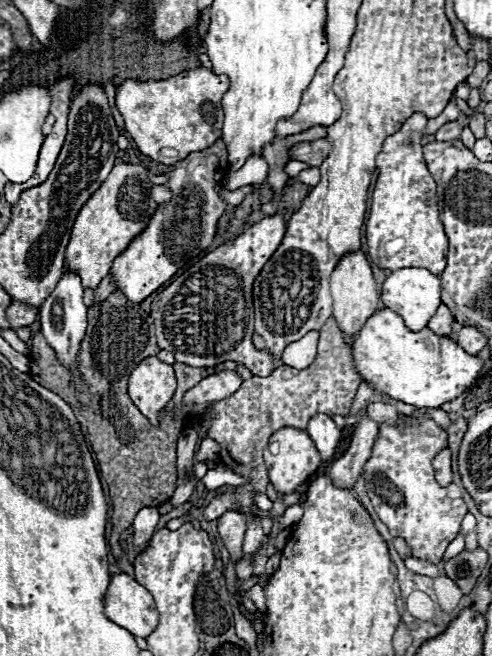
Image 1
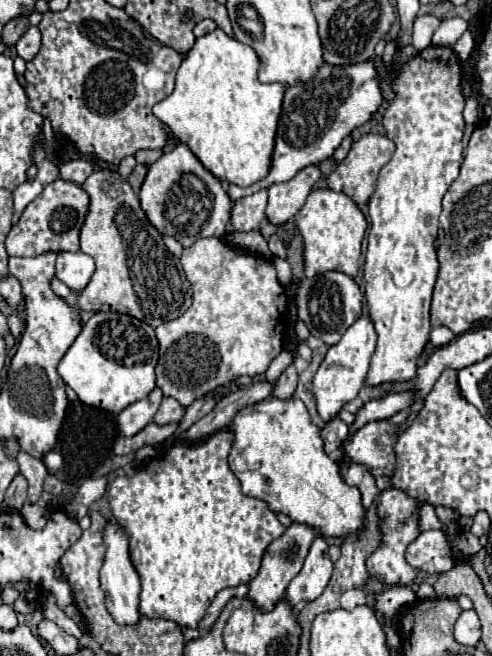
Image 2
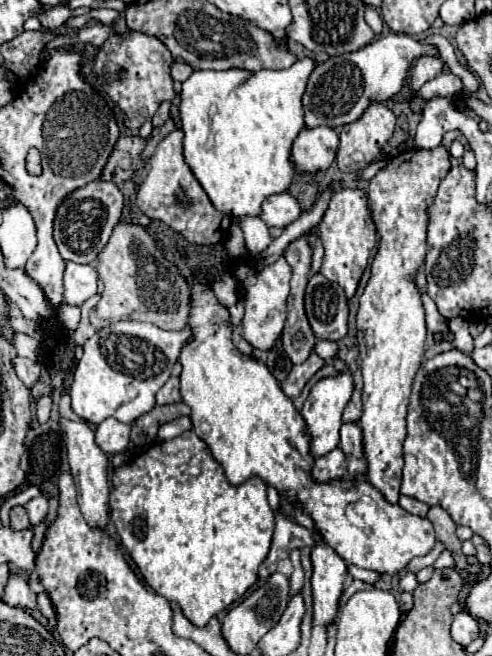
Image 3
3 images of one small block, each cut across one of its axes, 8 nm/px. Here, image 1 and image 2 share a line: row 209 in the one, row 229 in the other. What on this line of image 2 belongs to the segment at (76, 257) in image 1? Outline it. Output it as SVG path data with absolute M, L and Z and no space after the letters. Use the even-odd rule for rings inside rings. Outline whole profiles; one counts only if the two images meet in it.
M96 170L82 188L90 194L90 210L82 226L80 250L94 258L96 272L80 292L80 310L128 314L152 328L182 316L192 304L190 284L144 214L128 180L112 170Z

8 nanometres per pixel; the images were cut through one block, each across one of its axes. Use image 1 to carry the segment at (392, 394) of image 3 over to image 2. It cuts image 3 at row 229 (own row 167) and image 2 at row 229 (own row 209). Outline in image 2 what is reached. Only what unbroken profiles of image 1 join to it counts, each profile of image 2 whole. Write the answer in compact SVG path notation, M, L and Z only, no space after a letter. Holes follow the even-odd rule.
M388 42L384 50L384 62L392 64L398 72L394 80L396 98L384 114L386 136L396 144L392 160L380 170L380 180L376 192L370 196L368 214L372 220L368 234L368 250L364 264L364 296L368 302L368 316L378 334L378 344L370 362L366 376L368 386L380 386L384 382L408 382L416 378L418 366L416 360L422 354L430 326L430 302L432 290L438 276L436 260L436 236L438 236L438 216L442 212L442 198L450 184L458 178L462 164L462 134L464 134L464 96L460 92L460 64L456 54L450 48L426 48L410 62L396 66L394 60L396 42Z

